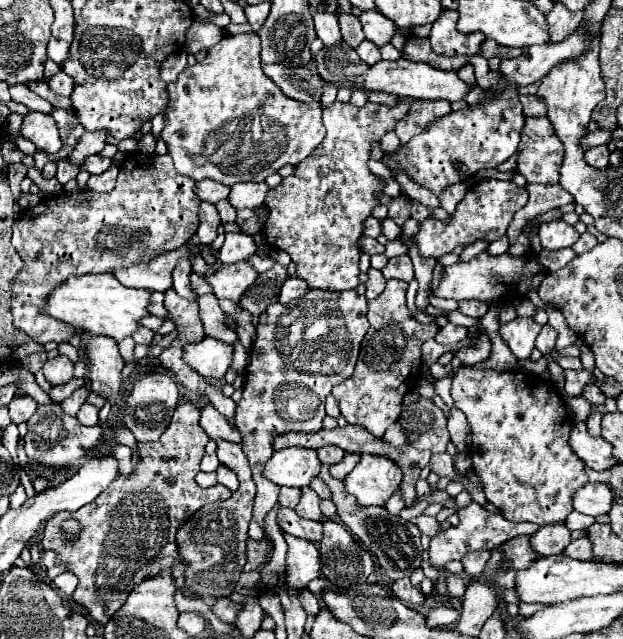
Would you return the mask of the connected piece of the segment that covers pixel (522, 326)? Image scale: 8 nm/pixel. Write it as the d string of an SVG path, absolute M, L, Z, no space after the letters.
M518 316L516 320L500 326L500 338L518 360L524 360L530 356L538 334L540 334L540 326L532 318Z

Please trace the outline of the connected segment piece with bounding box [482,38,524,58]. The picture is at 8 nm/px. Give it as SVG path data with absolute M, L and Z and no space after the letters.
M486 38L486 42L482 44L482 56L484 58L514 58L514 56L520 56L524 52L524 48L502 48L500 44L494 44L494 40Z

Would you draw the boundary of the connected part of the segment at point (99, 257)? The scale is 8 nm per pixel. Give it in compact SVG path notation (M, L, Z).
M170 154L129 156L120 167L116 188L108 194L80 190L42 198L38 206L24 210L14 222L12 246L24 262L12 284L14 326L40 344L66 342L78 332L40 312L46 294L66 282L68 276L112 272L180 248L198 230L198 206L194 180L176 172Z

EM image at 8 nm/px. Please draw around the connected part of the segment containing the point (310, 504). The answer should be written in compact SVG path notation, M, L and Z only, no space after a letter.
M300 488L300 502L296 506L296 514L308 520L322 520L322 512L320 512L320 498L316 496L316 492L312 488Z

